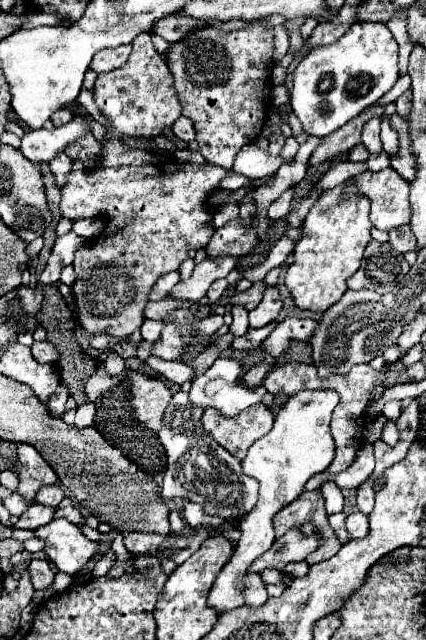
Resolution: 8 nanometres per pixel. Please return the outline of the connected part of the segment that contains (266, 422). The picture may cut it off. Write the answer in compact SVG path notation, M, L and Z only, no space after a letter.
M255 404L235 418L223 418L217 410L207 410L201 424L215 442L241 462L257 436L265 436L273 428L273 414L265 404Z

